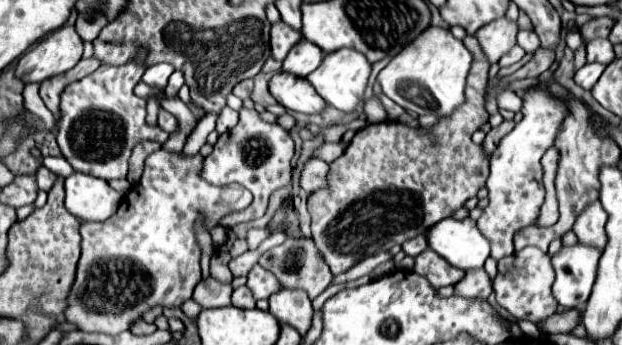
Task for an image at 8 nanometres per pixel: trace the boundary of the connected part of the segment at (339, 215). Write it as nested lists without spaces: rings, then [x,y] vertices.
[[[473,35],[463,39],[465,47],[473,55],[473,67],[467,77],[467,101],[455,109],[455,113],[441,117],[433,127],[407,127],[399,121],[383,121],[373,123],[359,129],[345,149],[341,157],[331,163],[329,169],[329,189],[323,189],[309,197],[309,213],[311,213],[311,229],[313,241],[323,253],[327,265],[333,275],[345,273],[355,263],[365,257],[377,255],[381,251],[389,251],[395,245],[403,245],[405,241],[427,233],[427,229],[439,223],[445,217],[451,217],[459,207],[465,205],[467,199],[475,197],[477,191],[485,185],[489,173],[489,159],[483,155],[483,147],[471,141],[471,135],[487,123],[489,115],[485,111],[485,89],[489,81],[489,61],[483,57],[479,43]]]

